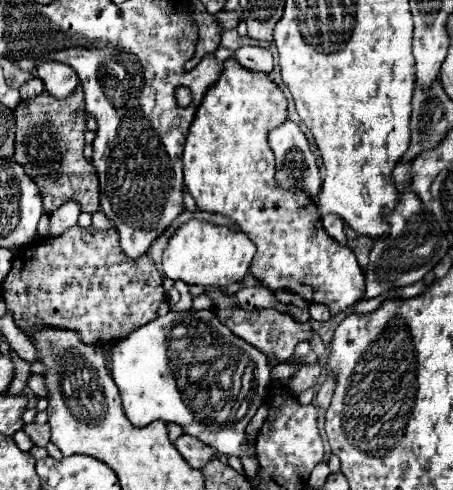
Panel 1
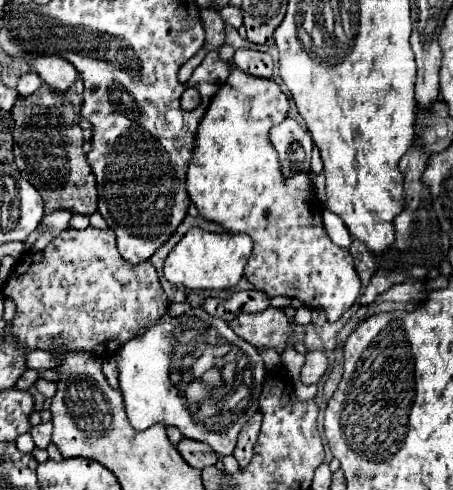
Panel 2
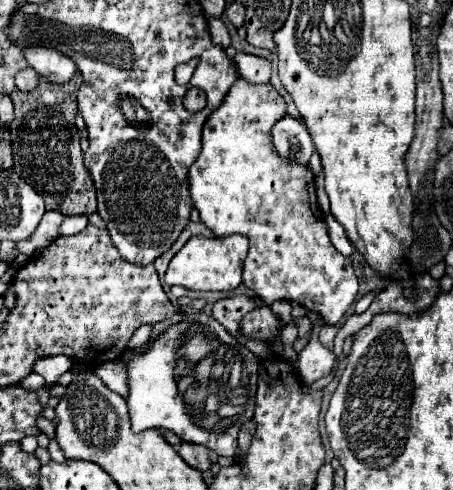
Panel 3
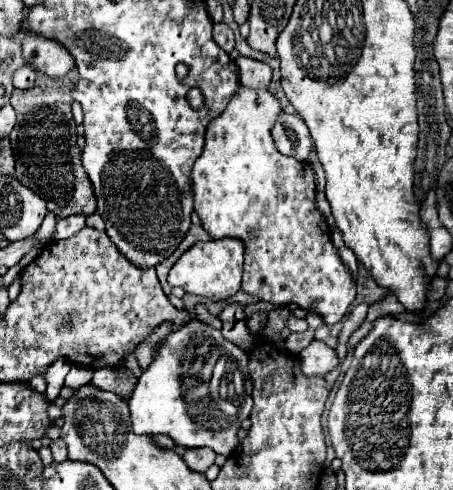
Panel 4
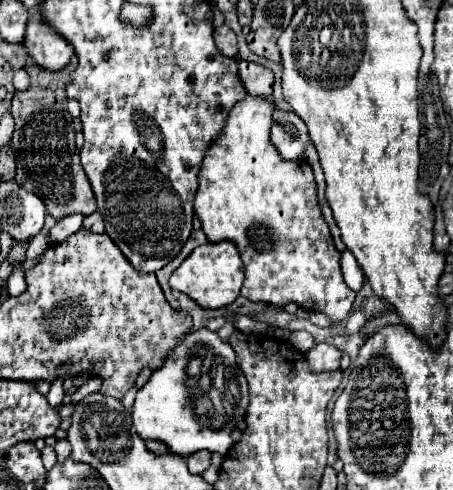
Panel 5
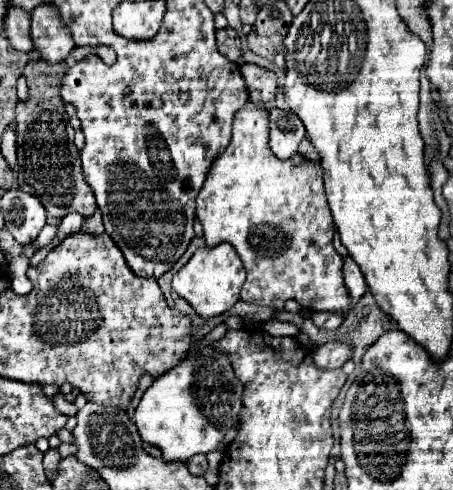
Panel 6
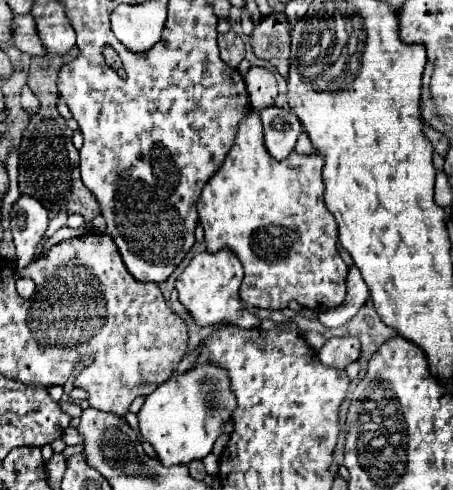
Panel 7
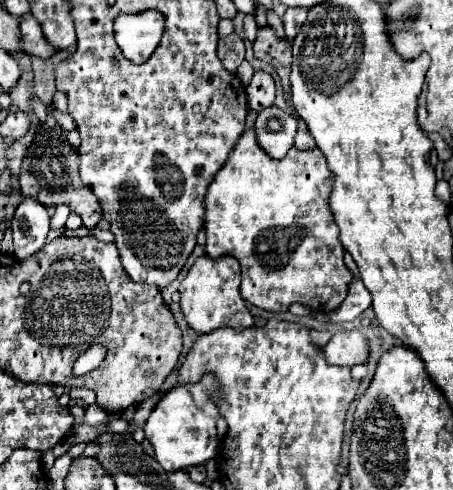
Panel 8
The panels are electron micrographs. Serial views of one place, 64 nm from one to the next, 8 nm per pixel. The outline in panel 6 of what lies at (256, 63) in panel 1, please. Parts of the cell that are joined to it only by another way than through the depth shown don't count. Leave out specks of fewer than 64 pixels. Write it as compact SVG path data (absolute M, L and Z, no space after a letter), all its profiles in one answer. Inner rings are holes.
M242 64L240 66L242 78L248 88L248 96L256 104L268 104L274 100L276 94L276 74L272 70L260 68L256 64Z

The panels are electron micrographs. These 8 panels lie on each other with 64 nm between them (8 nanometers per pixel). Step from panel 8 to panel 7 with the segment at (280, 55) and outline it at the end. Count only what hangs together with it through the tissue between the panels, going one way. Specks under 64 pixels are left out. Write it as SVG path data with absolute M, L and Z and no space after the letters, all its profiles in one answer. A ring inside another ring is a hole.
M274 12L270 16L262 16L256 24L250 46L258 58L272 62L278 72L286 78L288 76L288 58L290 58L290 22L284 12Z

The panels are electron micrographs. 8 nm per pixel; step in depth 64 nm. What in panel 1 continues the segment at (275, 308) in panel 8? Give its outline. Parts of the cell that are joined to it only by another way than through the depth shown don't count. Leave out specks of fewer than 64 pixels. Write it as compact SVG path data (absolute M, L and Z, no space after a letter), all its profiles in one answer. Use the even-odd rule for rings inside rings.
M228 58L218 82L206 90L194 122L190 124L182 154L184 184L200 210L230 216L256 244L256 260L252 260L250 272L264 286L270 290L292 290L304 300L326 304L332 314L338 314L364 298L364 272L354 252L326 234L314 200L308 200L304 192L280 192L280 188L276 188L274 154L266 136L272 128L286 122L286 108L288 102L282 90L268 78L268 74L244 70L236 58Z

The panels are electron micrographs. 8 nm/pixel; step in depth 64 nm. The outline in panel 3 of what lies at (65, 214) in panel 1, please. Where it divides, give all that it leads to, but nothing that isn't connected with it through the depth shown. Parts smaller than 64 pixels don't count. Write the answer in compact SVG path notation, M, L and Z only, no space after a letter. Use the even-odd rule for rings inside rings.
M46 212L46 214L44 214L42 222L38 224L38 230L30 236L30 238L34 238L36 254L42 252L54 238L58 238L62 220L64 220L64 214L60 214L60 212Z

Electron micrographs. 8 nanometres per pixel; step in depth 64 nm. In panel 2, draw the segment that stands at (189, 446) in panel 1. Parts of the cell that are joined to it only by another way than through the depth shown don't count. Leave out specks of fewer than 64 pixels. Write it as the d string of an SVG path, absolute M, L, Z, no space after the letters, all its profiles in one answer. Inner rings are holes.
M182 438L176 448L192 468L202 470L202 468L214 466L218 462L218 454L212 448L208 448L208 444L204 444L204 442Z

